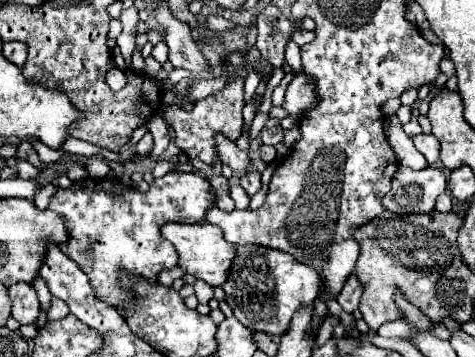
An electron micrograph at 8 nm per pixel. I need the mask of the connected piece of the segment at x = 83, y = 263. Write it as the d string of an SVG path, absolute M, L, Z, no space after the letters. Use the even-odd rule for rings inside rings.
M173 172L165 174L161 180L153 180L147 192L137 192L133 186L123 186L117 180L107 178L85 178L81 182L73 182L71 188L57 188L49 210L63 216L71 236L71 240L59 244L59 248L83 268L101 300L121 308L133 292L129 288L121 288L117 272L123 268L147 278L149 282L157 282L157 274L161 270L173 268L177 264L177 252L159 230L167 222L201 222L209 204L215 202L209 188L207 178L185 172ZM89 244L93 244L93 250L87 250Z

